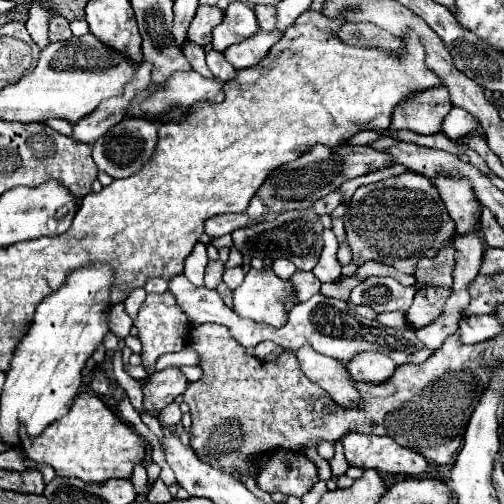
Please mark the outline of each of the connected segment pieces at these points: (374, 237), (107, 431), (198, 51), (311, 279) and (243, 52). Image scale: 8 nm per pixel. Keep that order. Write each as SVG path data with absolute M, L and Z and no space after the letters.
M415 172L359 186L349 202L343 222L353 262L357 266L367 260L379 260L405 274L413 272L419 258L433 258L443 242L455 234L455 222L451 220L437 188L431 180Z
M81 392L75 396L69 412L49 424L39 436L27 436L19 430L25 458L37 464L51 464L59 476L73 476L85 482L103 482L109 478L127 478L133 466L145 456L143 440L125 426L97 396Z
M185 40L183 42L183 54L185 54L185 58L189 60L189 64L191 64L191 68L195 72L199 72L203 76L211 76L207 64L205 64L205 50L203 50L203 46L199 46L199 44L191 42L191 40Z
M297 270L293 276L291 276L295 288L297 288L297 298L303 302L303 300L309 300L313 294L319 292L321 288L321 282L315 278L313 272L301 272Z
M275 28L273 32L255 32L255 36L249 36L247 40L243 40L241 44L233 44L231 48L227 48L223 54L225 58L235 66L235 70L241 68L251 68L253 64L257 64L267 52L269 48L281 38L281 32Z

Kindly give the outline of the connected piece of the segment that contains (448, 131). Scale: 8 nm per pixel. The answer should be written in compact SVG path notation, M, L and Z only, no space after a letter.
M453 108L453 110L445 116L445 120L443 120L443 124L441 124L441 132L443 132L447 138L451 138L451 140L457 142L457 140L469 136L469 132L473 132L477 126L479 126L479 122L477 122L473 116L469 116L465 110Z

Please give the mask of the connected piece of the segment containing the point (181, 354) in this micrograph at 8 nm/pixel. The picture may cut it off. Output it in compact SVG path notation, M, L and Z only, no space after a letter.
M186 345L181 351L168 353L161 356L156 362L156 371L161 371L170 366L197 366L200 358L197 352L189 345Z

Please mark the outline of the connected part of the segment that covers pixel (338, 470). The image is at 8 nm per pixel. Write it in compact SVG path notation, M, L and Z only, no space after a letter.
M337 442L337 450L335 450L335 456L333 456L333 460L329 462L331 464L331 470L333 470L333 474L335 476L341 476L341 474L345 474L345 470L347 470L347 460L345 460L345 456L343 456L343 446Z

